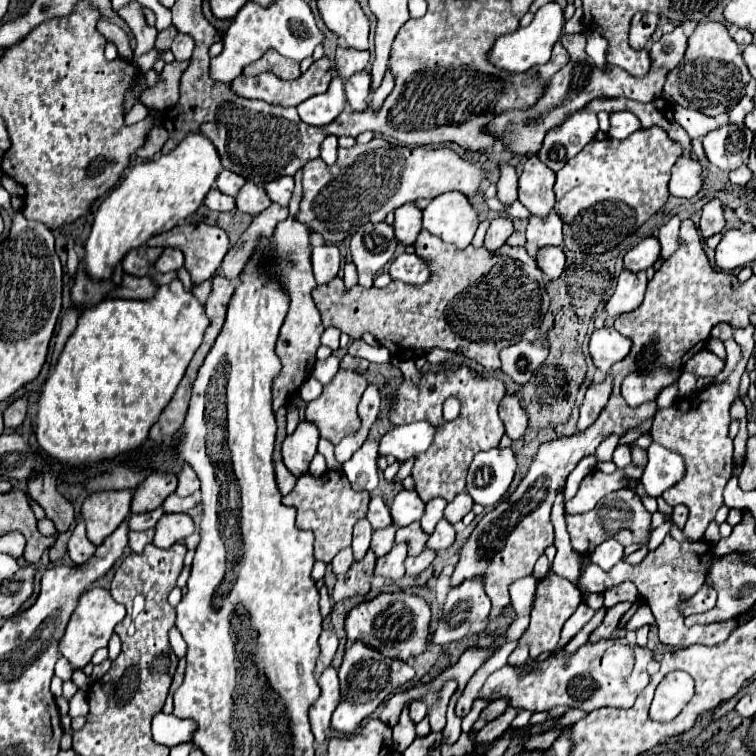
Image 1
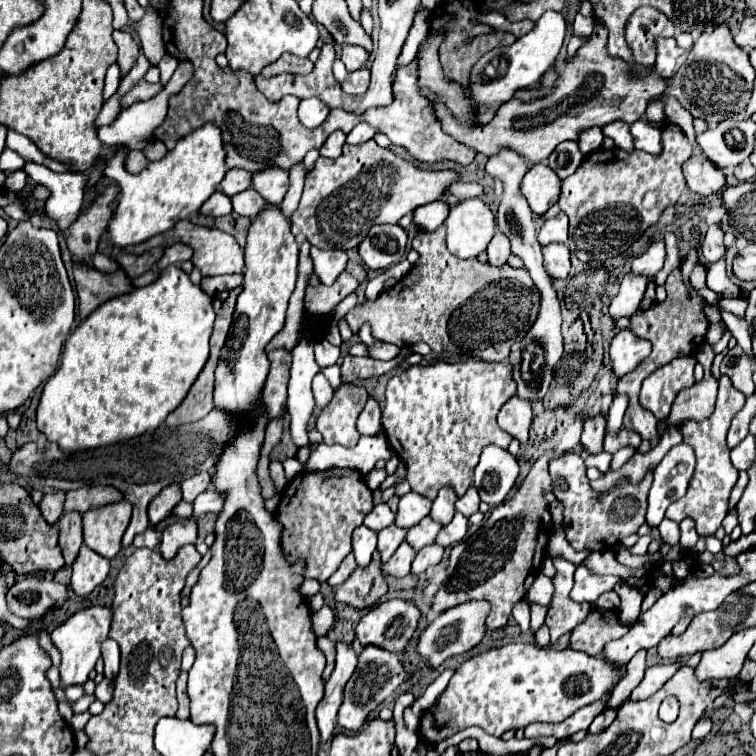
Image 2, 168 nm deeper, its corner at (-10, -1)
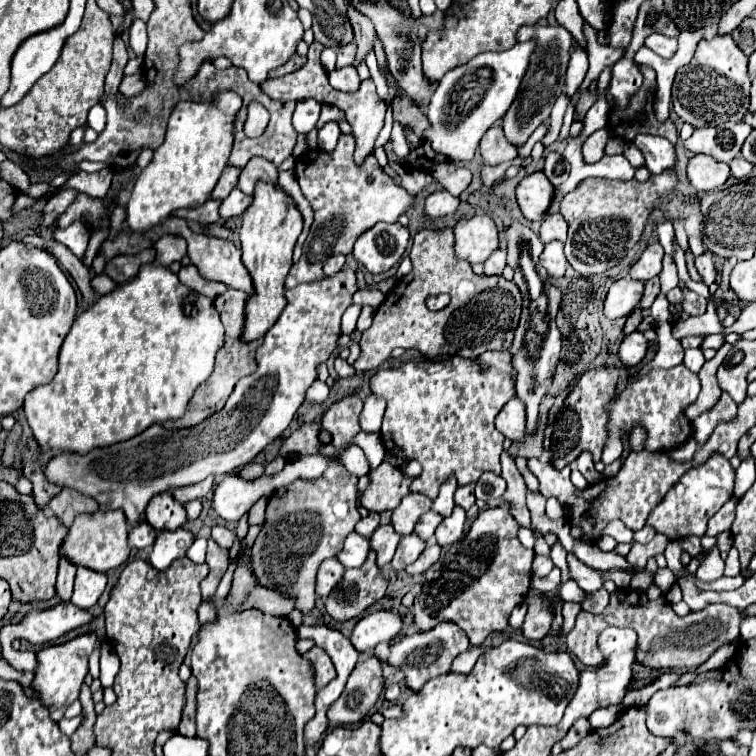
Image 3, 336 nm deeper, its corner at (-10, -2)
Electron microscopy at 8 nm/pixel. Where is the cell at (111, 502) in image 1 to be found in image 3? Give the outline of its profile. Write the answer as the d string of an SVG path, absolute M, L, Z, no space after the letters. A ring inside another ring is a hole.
M98 510L94 514L78 514L68 536L60 546L60 554L74 566L86 566L96 572L108 572L126 564L130 556L128 524L122 510Z

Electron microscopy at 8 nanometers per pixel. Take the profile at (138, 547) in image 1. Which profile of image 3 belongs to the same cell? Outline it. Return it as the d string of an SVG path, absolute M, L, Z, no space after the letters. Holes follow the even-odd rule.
M140 520L138 526L130 530L130 536L128 536L128 542L132 548L150 548L154 540L156 540L156 530L146 520Z

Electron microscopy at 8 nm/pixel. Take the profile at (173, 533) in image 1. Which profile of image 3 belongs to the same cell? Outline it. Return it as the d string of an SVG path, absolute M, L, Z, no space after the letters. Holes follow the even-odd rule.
M184 528L174 530L174 532L160 532L156 536L148 562L156 570L166 570L176 558L186 556L186 550L192 544L192 540L194 540L194 536Z

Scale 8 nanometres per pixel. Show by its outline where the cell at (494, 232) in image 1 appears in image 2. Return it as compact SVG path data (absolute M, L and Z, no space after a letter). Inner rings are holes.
M496 233L488 243L488 263L490 265L504 265L510 255L510 241L504 233Z

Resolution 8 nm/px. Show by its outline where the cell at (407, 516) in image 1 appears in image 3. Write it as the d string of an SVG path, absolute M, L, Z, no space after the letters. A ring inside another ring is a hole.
M410 492L400 506L392 512L392 526L400 536L406 536L410 532L414 532L414 526L418 522L418 518L428 512L432 508L432 500L426 494L418 494L418 492Z

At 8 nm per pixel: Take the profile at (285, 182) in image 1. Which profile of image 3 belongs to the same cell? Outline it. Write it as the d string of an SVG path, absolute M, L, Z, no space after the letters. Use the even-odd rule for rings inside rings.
M250 158L250 162L242 168L240 178L238 178L238 186L244 194L252 194L254 192L254 184L258 180L276 184L278 180L278 168L270 162L266 162L266 158Z

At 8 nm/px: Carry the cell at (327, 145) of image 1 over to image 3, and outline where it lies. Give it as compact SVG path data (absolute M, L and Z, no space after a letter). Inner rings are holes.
M328 122L326 126L322 126L318 130L318 148L326 150L326 152L332 152L334 146L338 144L338 138L340 138L338 122Z

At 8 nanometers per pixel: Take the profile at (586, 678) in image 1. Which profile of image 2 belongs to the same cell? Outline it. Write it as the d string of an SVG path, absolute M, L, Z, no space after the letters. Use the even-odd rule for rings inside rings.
M510 643L498 649L490 649L486 653L480 653L466 661L450 679L446 691L442 697L436 699L436 703L422 715L420 721L420 733L430 743L436 745L442 739L454 735L456 731L462 731L470 725L482 727L486 733L500 737L508 729L522 729L530 723L544 721L544 723L560 723L570 713L578 711L580 707L586 707L598 697L606 697L618 685L618 681L626 675L626 667L618 669L606 661L606 657L590 657L588 653L574 651L574 649L554 649L546 647L540 649L530 643Z

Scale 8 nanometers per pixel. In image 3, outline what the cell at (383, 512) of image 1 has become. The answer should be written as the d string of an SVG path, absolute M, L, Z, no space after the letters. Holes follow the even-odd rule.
M368 514L366 518L362 518L358 524L356 524L356 532L362 534L364 538L370 538L372 532L380 526L380 514Z

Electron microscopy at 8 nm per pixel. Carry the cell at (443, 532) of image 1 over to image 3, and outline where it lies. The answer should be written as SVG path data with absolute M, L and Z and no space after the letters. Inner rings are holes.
M454 506L452 516L444 518L444 522L436 530L436 542L440 546L448 546L458 542L464 536L464 522L466 522L466 512L460 506Z

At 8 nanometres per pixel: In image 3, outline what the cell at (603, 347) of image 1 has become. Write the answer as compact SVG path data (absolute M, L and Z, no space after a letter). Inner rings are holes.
M632 332L628 334L622 344L620 344L620 360L624 366L636 366L642 362L642 358L646 356L648 352L648 340L644 338L644 334L640 332Z

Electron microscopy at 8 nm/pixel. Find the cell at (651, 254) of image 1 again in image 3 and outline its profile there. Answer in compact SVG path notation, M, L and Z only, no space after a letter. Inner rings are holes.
M660 242L650 244L642 252L642 256L634 262L634 266L630 268L630 276L634 280L642 280L642 282L658 276L660 270L662 270L662 256L664 256L664 250L662 250Z

